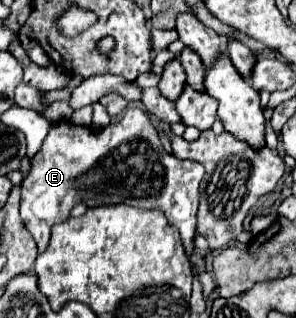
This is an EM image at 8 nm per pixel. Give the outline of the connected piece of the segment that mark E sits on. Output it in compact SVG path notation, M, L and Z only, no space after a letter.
M127 109L121 121L95 133L65 119L49 123L49 133L21 187L21 217L37 241L39 253L49 245L51 227L65 221L77 203L87 207L125 203L141 209L161 209L167 221L179 229L185 253L193 255L203 165L179 161L175 155L165 153L143 109Z

